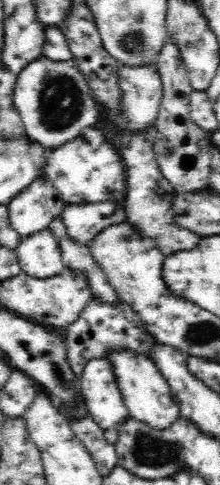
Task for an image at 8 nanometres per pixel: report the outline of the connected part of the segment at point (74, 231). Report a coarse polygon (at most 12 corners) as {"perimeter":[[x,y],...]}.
{"perimeter":[[67,204],[60,217],[85,245],[104,228],[126,222],[121,204]]}

